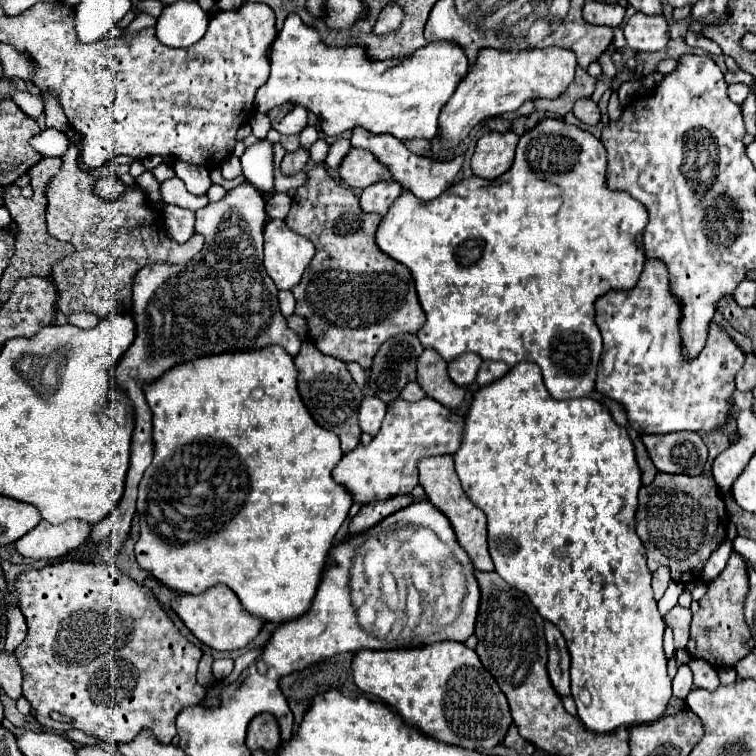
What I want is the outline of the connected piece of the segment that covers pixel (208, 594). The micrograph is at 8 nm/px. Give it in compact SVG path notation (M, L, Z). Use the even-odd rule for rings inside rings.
M211 586L201 594L179 594L171 608L183 620L183 624L195 634L197 640L207 644L217 652L231 652L245 648L261 630L263 622L251 616L239 602L239 598L229 590L229 586Z

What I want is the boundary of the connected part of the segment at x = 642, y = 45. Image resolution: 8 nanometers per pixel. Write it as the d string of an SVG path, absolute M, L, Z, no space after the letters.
M635 12L625 24L627 46L635 52L657 52L669 40L669 24L663 16L647 16Z

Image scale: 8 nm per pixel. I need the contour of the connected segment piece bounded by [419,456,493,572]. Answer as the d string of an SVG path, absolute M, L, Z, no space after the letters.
M451 456L423 458L423 462L419 462L419 484L425 488L425 494L427 494L429 502L433 502L453 522L453 530L457 534L457 540L467 550L473 566L477 570L491 572L493 570L493 560L491 560L489 548L487 548L487 518L469 500L469 496L463 492L461 482L459 482L457 472L455 472L455 466L453 466L453 458Z

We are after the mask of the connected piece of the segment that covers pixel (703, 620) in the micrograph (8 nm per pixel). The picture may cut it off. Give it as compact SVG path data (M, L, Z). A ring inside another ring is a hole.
M733 552L725 570L717 576L717 580L709 582L705 596L699 600L699 612L693 614L691 622L691 640L687 644L687 652L693 658L703 658L715 668L735 666L743 656L753 648L753 638L743 614L745 594L749 594L749 578L745 570L745 560Z

